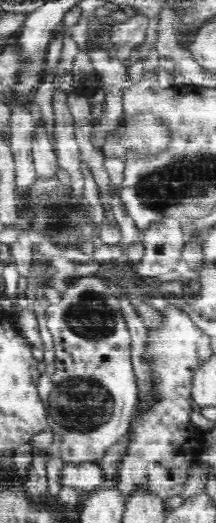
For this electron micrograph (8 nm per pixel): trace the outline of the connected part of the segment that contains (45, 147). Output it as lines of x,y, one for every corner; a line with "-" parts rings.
43,116
40,124
36,126
34,131
34,139
32,140
32,157
35,167
35,174
39,180
49,180
55,176
57,170
57,154
49,143
45,127
43,127

